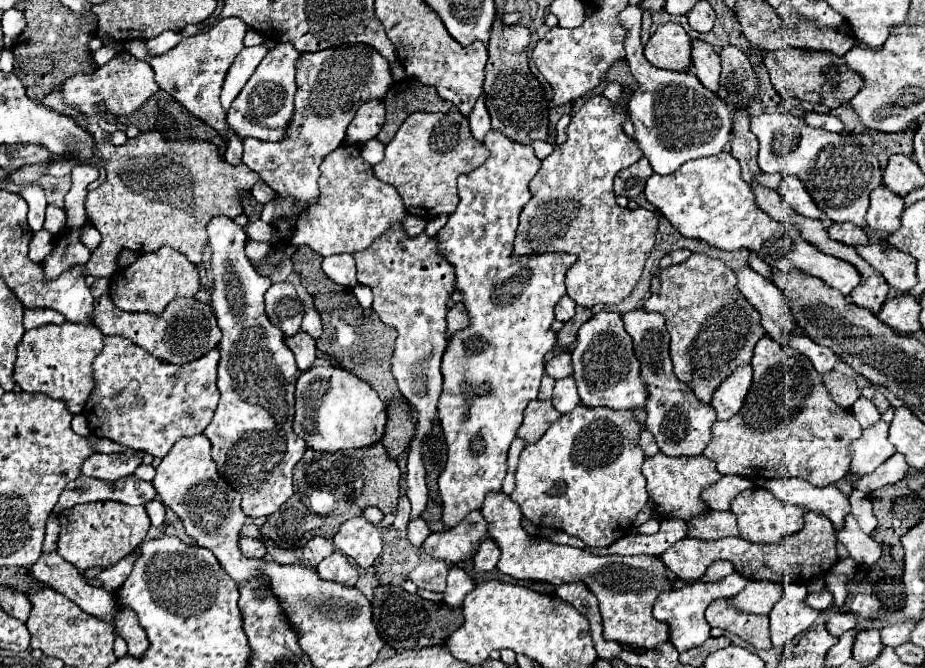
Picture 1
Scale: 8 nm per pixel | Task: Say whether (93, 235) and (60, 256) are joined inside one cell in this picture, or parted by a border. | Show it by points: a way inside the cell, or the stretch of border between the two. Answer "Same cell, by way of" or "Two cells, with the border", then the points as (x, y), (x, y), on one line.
Two cells, with the border (82, 228), (80, 234), (81, 241), (83, 242), (83, 245), (85, 245), (85, 247), (89, 249), (89, 251), (93, 252)

